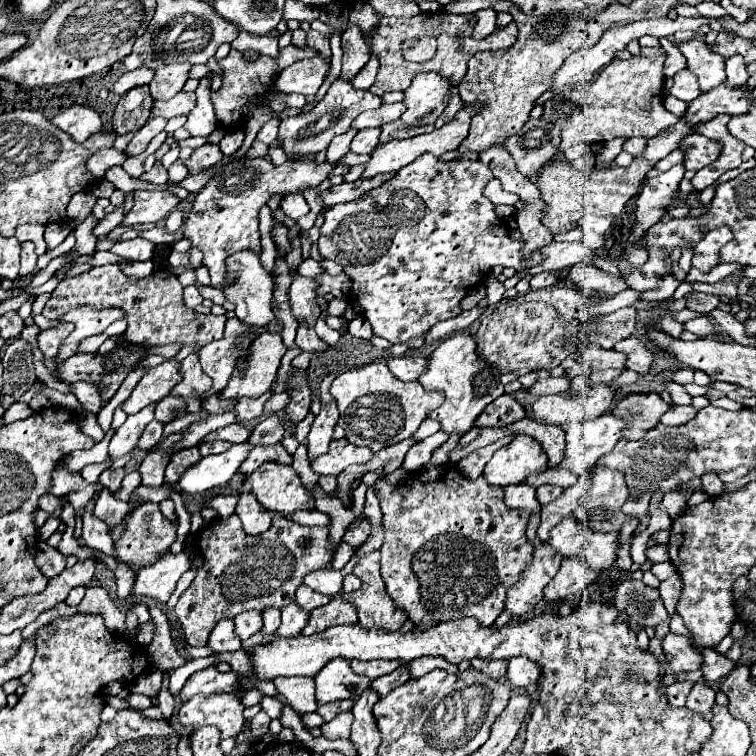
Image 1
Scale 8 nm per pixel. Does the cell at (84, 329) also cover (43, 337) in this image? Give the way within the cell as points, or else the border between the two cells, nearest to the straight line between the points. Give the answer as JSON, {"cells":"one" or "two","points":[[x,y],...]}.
{"cells":"two","points":[[54,360],[59,352],[61,343],[76,327],[71,322],[61,322]]}

